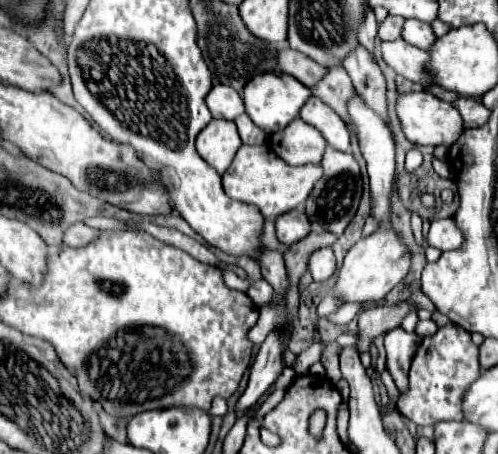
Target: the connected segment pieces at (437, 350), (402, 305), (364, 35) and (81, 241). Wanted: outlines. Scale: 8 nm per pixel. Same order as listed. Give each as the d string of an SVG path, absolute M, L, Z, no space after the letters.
M446 324L434 336L422 338L410 368L410 390L400 394L398 410L418 426L434 426L434 422L442 420L462 422L462 398L478 376L478 346L472 342L470 332L462 330L456 324Z
M402 300L396 306L372 306L360 312L358 328L360 328L360 342L358 352L366 352L374 340L374 336L386 334L386 330L392 330L394 326L400 326L406 314L414 310L412 300Z
M368 8L366 16L364 16L364 22L362 22L360 28L358 28L358 40L360 40L360 44L368 50L368 54L372 56L372 60L374 60L374 40L376 40L376 30L378 30L378 26L376 26L376 20L374 20L374 12Z
M74 224L72 228L66 230L64 234L64 244L72 246L72 248L80 248L80 246L86 246L88 242L92 242L94 238L98 238L100 230L96 228L90 228L86 224Z

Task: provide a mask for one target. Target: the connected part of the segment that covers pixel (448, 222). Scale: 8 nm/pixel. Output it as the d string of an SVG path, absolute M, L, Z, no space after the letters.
M444 218L444 220L432 220L430 232L428 232L428 244L438 248L438 250L454 250L462 246L462 230L458 230L458 224L454 218Z

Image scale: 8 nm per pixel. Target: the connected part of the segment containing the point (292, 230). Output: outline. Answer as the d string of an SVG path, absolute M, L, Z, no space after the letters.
M290 210L290 214L282 214L276 220L276 236L280 242L292 246L302 240L310 232L310 220L302 210Z

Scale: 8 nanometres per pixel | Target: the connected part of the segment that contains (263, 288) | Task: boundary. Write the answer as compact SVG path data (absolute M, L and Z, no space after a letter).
M266 280L252 282L252 286L250 286L250 290L248 290L248 296L254 300L254 304L256 304L258 308L266 306L266 302L270 302L272 294L274 294L274 290L270 288L270 284L268 284Z

